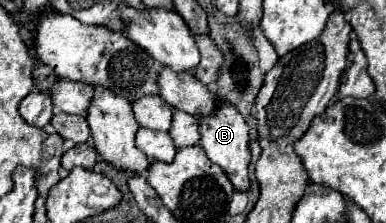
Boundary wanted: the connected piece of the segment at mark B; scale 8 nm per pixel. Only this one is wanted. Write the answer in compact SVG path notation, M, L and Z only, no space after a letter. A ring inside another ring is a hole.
M217 102L217 112L213 116L199 118L199 132L201 132L201 148L207 152L209 160L223 168L235 190L249 192L251 150L249 150L249 126L243 120L243 116L233 106L223 106L221 102Z

